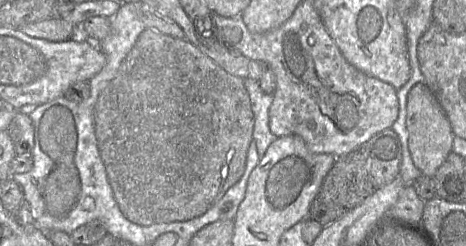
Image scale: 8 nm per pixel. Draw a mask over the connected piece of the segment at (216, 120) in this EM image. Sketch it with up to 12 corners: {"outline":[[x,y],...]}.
{"outline":[[145,28],[94,126],[122,214],[203,215],[240,180],[243,78]]}

